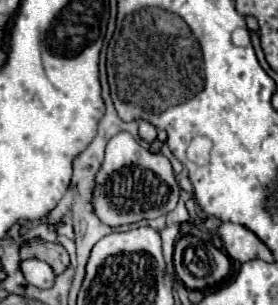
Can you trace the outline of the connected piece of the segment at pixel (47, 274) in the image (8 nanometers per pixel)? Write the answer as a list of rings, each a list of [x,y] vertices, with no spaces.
[[[36,258],[22,260],[20,264],[25,279],[32,285],[48,289],[54,284],[55,274],[45,262]]]

